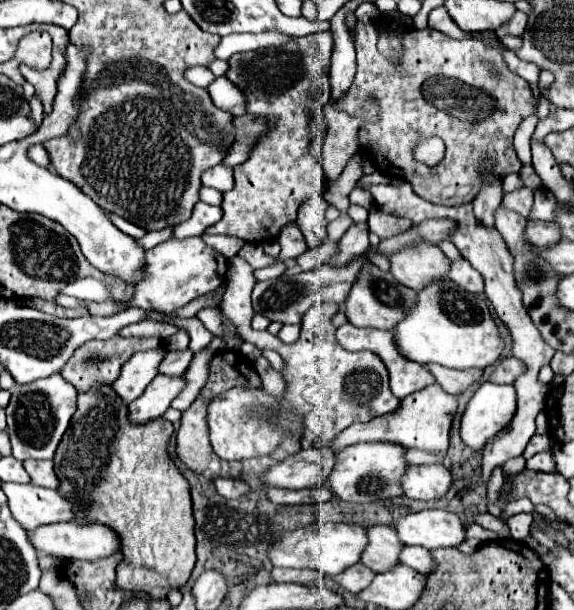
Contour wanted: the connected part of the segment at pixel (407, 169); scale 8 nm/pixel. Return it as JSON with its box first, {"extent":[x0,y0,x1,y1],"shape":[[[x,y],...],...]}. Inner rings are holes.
{"extent":[337,21,535,205],"shape":[[[357,21],[355,27],[355,49],[357,49],[357,75],[351,89],[339,99],[337,109],[359,117],[363,113],[363,103],[369,97],[375,97],[379,105],[379,123],[361,125],[359,133],[363,135],[363,147],[371,151],[375,159],[381,161],[385,157],[393,167],[397,167],[413,185],[415,193],[423,199],[439,205],[461,205],[471,201],[477,191],[489,181],[485,171],[481,169],[485,159],[493,159],[493,175],[495,179],[503,179],[509,173],[521,169],[521,161],[515,151],[511,151],[511,137],[515,135],[519,123],[535,113],[535,97],[525,79],[517,73],[511,73],[497,49],[485,47],[485,43],[477,39],[451,39],[435,29],[409,29],[403,35],[403,53],[399,57],[401,65],[391,65],[377,49],[377,29],[379,23],[373,21],[371,25],[363,25]],[[489,65],[499,69],[499,77],[491,77]],[[427,137],[441,137],[445,143],[445,157],[439,165],[429,171],[429,167],[421,161],[413,159],[413,149],[419,141]]]}

